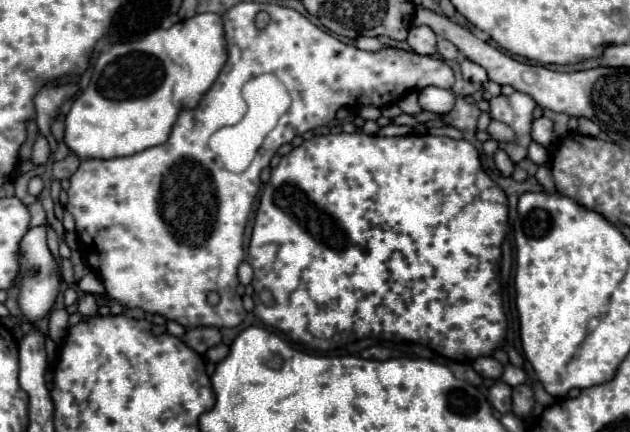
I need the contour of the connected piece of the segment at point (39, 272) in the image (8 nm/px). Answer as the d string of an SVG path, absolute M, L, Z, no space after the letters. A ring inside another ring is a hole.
M40 225L40 227L32 227L32 229L22 237L18 263L20 263L18 277L16 277L18 307L20 307L20 313L22 313L30 323L36 323L38 319L46 317L46 315L52 311L54 301L56 301L58 291L60 291L60 283L62 283L62 277L60 277L60 273L58 273L58 261L54 259L54 255L52 255L50 249L48 249L46 229L44 229L42 225Z

